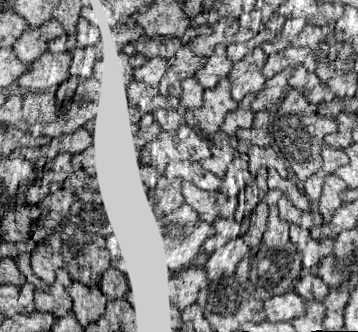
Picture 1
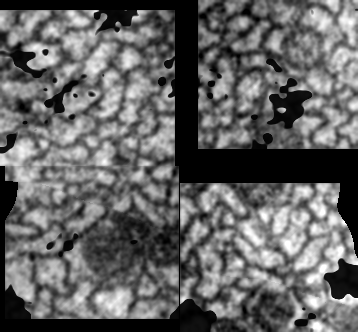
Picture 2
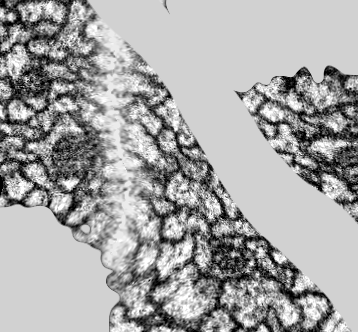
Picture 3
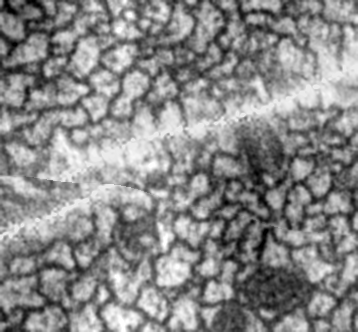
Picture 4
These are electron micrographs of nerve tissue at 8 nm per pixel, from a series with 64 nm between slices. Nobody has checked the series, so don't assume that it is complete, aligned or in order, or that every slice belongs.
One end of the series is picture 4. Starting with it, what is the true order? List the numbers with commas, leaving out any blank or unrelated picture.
4, 3, 1, 2

